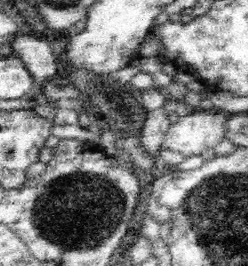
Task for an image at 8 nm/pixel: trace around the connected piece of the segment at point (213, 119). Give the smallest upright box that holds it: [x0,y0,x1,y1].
[162,111,229,158]

